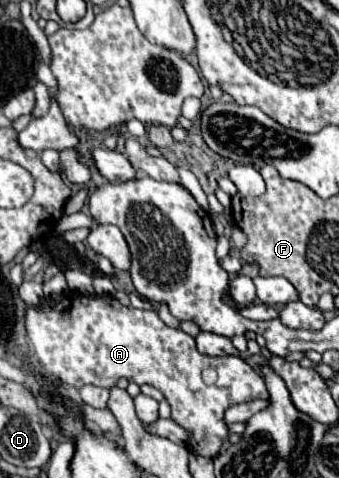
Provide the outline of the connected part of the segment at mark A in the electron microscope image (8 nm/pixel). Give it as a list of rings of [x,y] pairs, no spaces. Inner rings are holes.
[[[66,294],[62,302],[50,304],[42,302],[38,306],[28,306],[26,312],[26,330],[30,344],[42,364],[42,368],[54,376],[58,382],[68,386],[70,390],[78,390],[84,384],[94,384],[102,388],[112,388],[118,378],[128,378],[136,384],[152,384],[156,386],[170,404],[172,420],[188,432],[190,452],[206,458],[218,456],[222,444],[230,438],[228,424],[224,422],[224,412],[230,406],[252,402],[258,398],[268,398],[264,378],[242,358],[238,356],[204,356],[196,350],[196,342],[182,330],[168,328],[154,310],[138,310],[132,306],[122,306],[112,296],[84,296],[76,294],[76,302],[72,302],[72,294]],[[204,368],[212,368],[216,372],[216,380],[206,384],[202,378]]]

